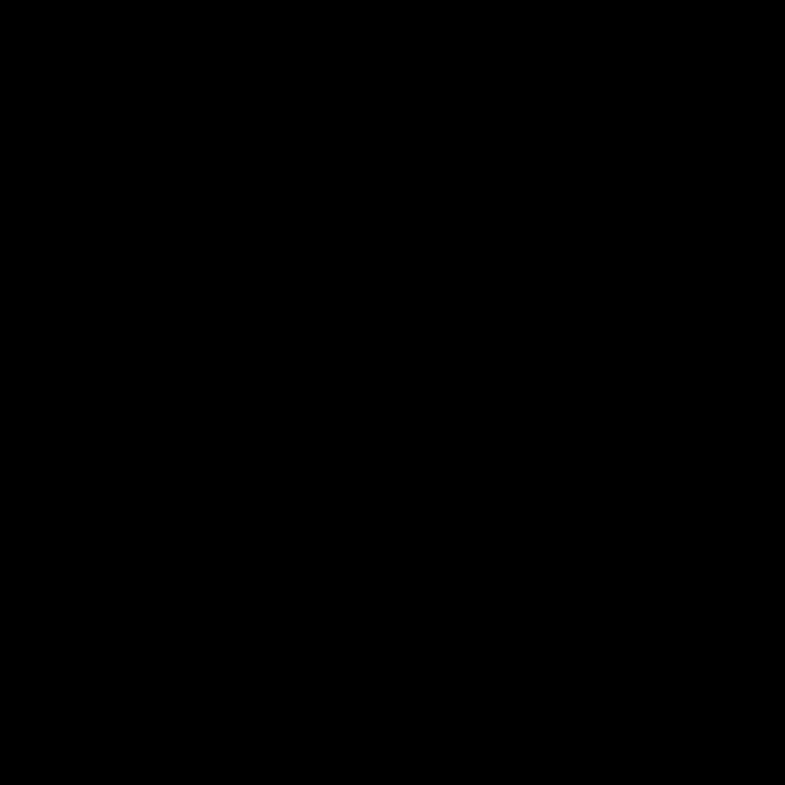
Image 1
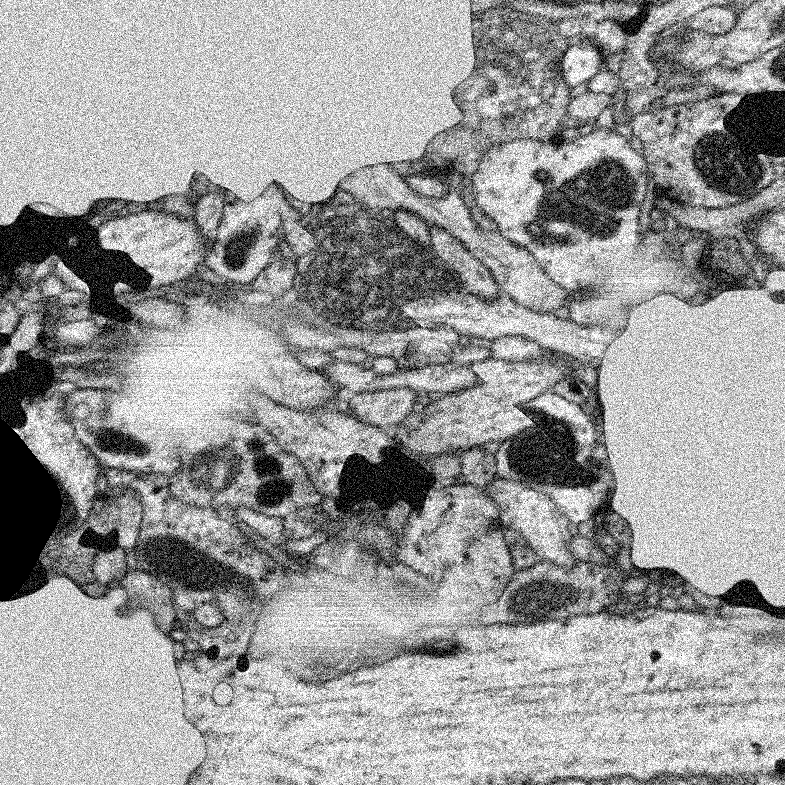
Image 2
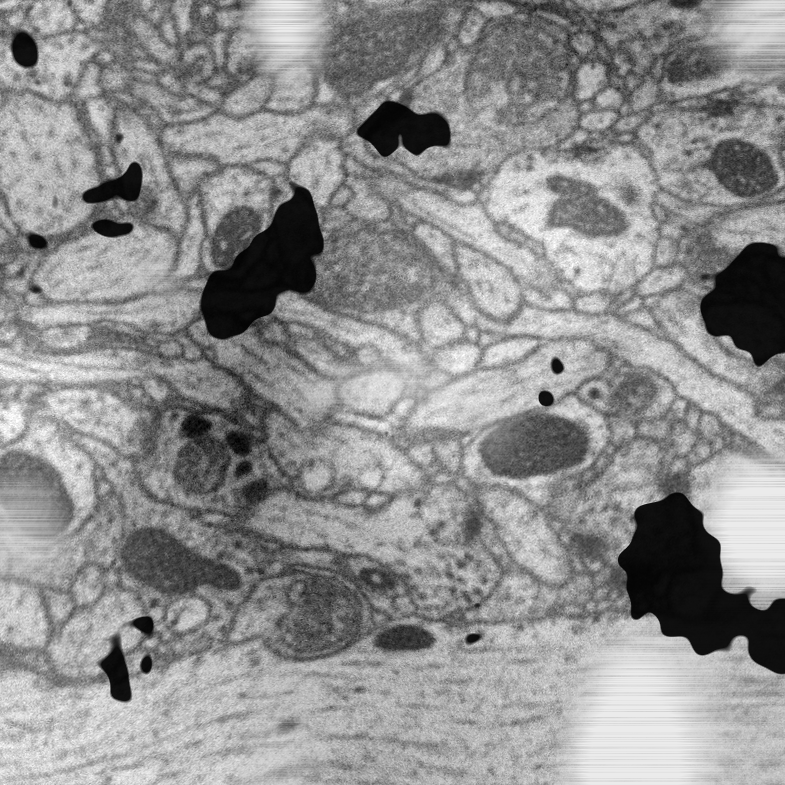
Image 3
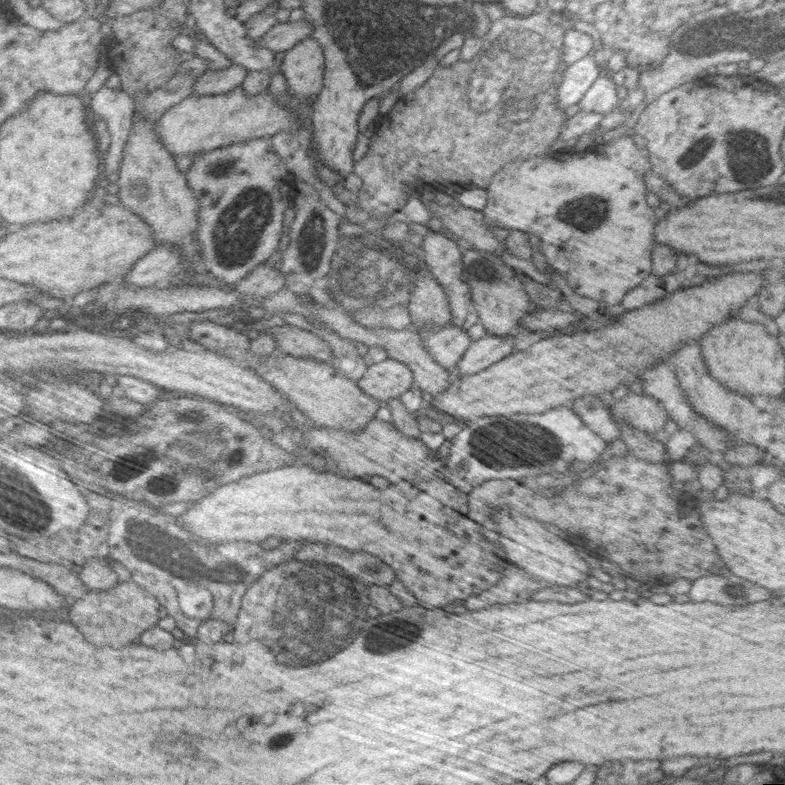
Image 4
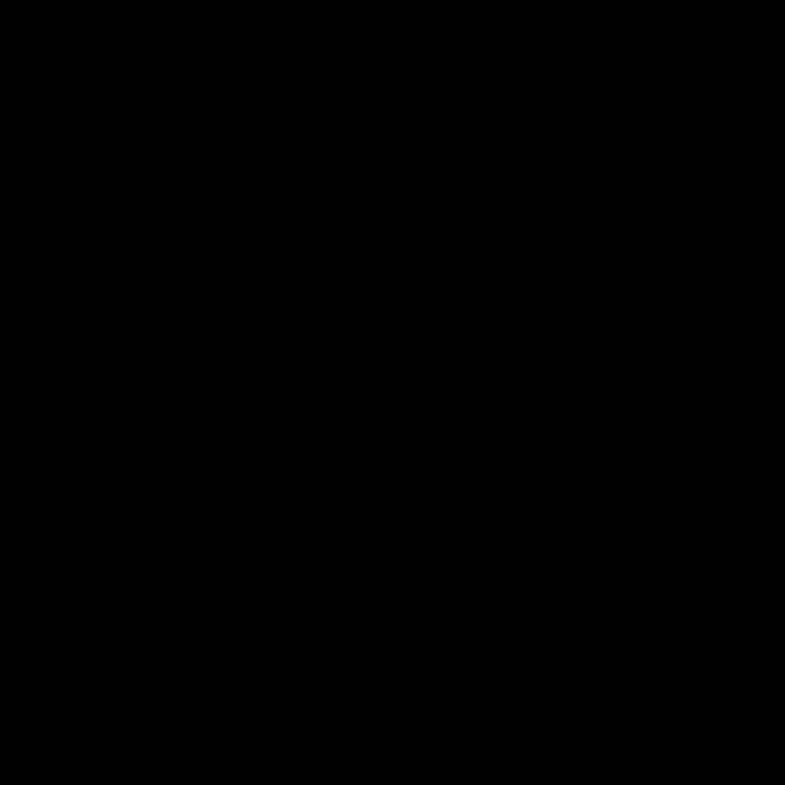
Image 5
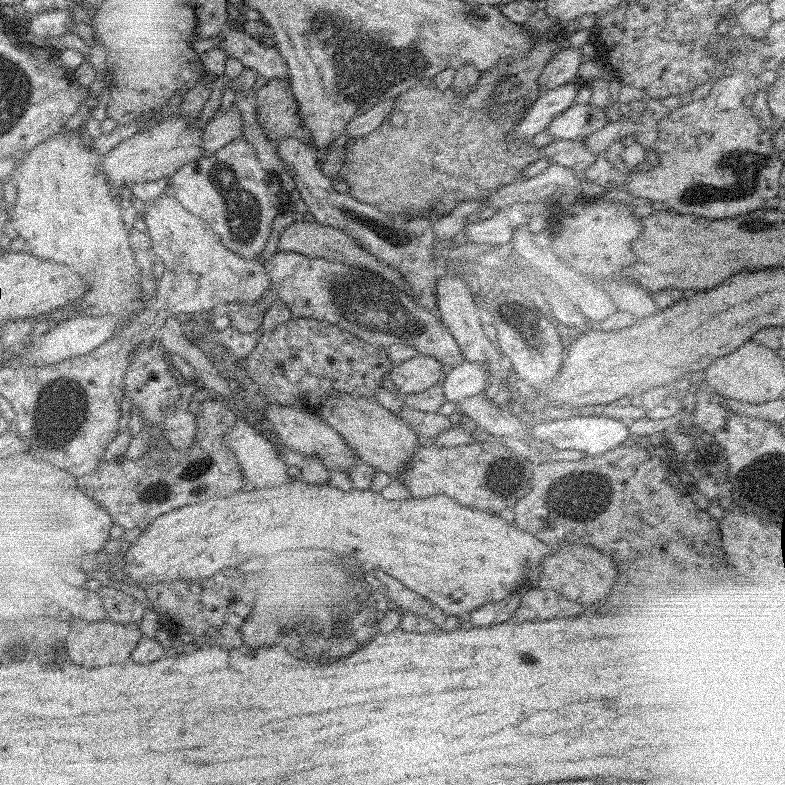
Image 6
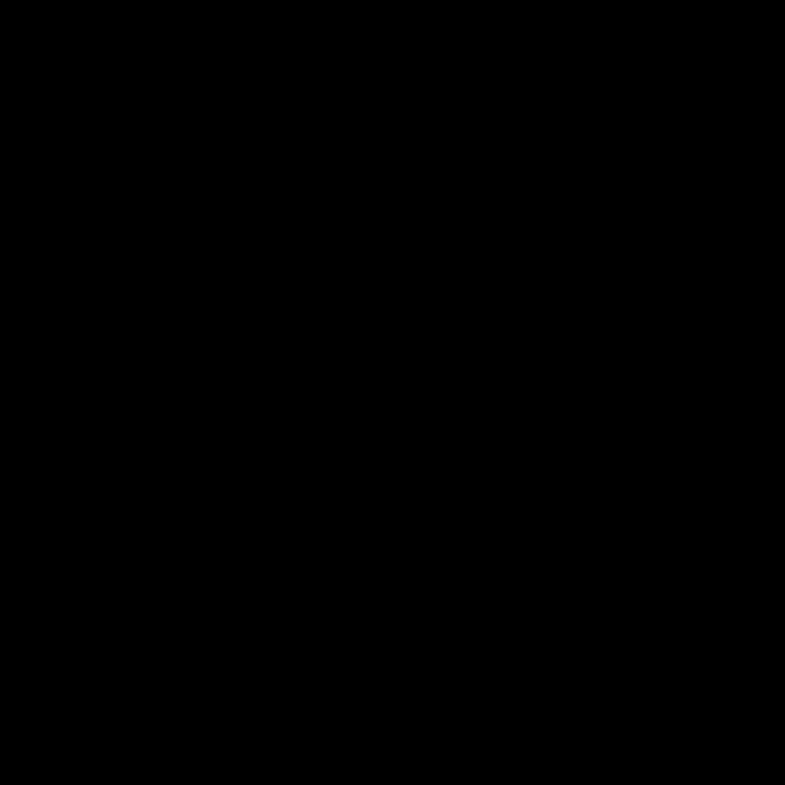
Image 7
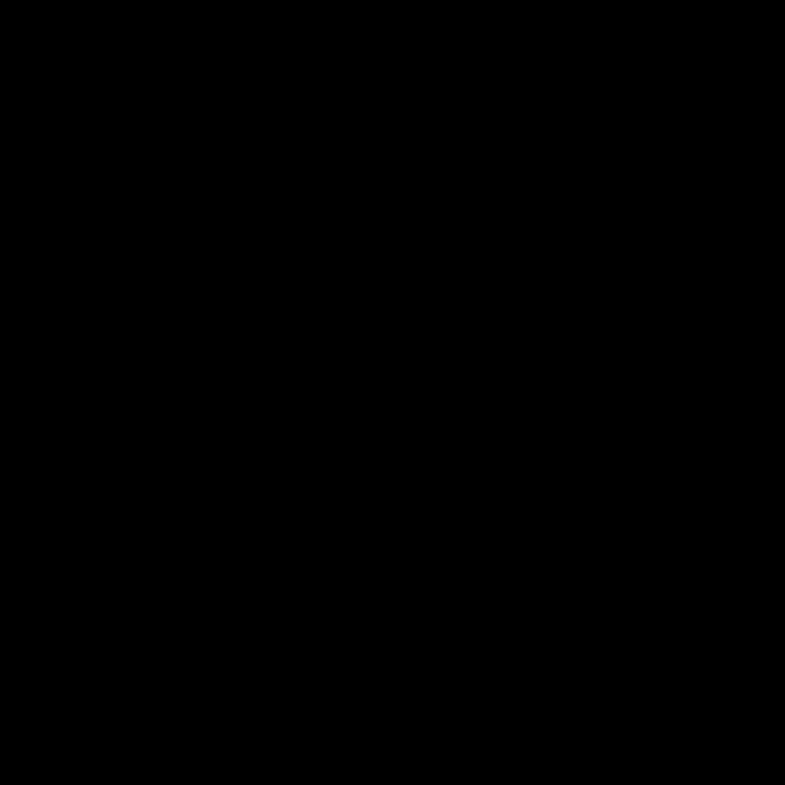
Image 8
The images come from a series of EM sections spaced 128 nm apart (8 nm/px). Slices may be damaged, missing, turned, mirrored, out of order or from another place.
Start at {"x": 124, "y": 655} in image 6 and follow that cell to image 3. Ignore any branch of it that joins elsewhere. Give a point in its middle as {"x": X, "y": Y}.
{"x": 93, "y": 643}

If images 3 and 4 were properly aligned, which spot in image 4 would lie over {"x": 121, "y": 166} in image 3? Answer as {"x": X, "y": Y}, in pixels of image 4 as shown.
{"x": 121, "y": 148}

